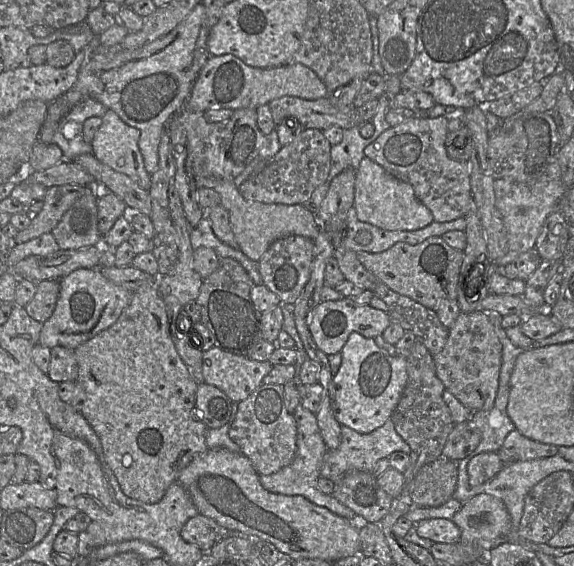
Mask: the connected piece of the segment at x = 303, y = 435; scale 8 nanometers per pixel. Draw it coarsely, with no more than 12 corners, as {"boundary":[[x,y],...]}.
{"boundary":[[300,405],[293,416],[296,456],[259,475],[269,492],[301,495],[358,528],[370,523],[318,489],[328,449],[315,413]]}

